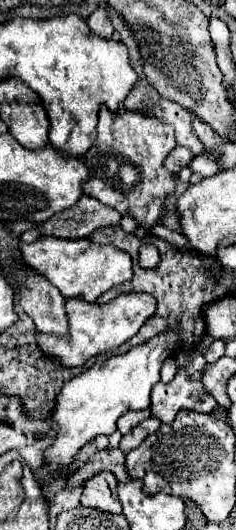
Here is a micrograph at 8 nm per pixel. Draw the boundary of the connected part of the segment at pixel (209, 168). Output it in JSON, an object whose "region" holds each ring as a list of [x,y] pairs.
{"region":[[[203,154],[203,156],[197,156],[197,158],[193,158],[191,160],[191,170],[193,172],[197,172],[197,174],[201,174],[203,178],[209,178],[209,176],[214,176],[219,172],[219,166],[217,166],[217,162],[215,162],[215,156],[213,154]]]}

